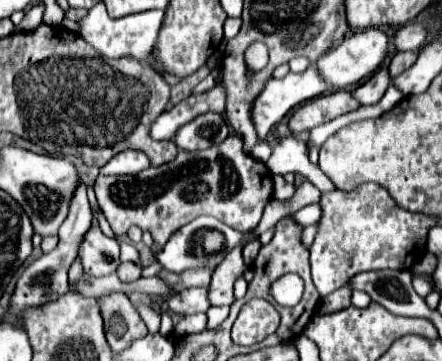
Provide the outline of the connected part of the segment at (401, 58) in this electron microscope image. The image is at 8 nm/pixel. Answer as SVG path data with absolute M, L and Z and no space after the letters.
M407 50L407 52L397 52L397 54L391 58L391 64L389 64L391 76L395 78L397 72L407 70L415 60L417 60L417 52L411 52L411 50Z

